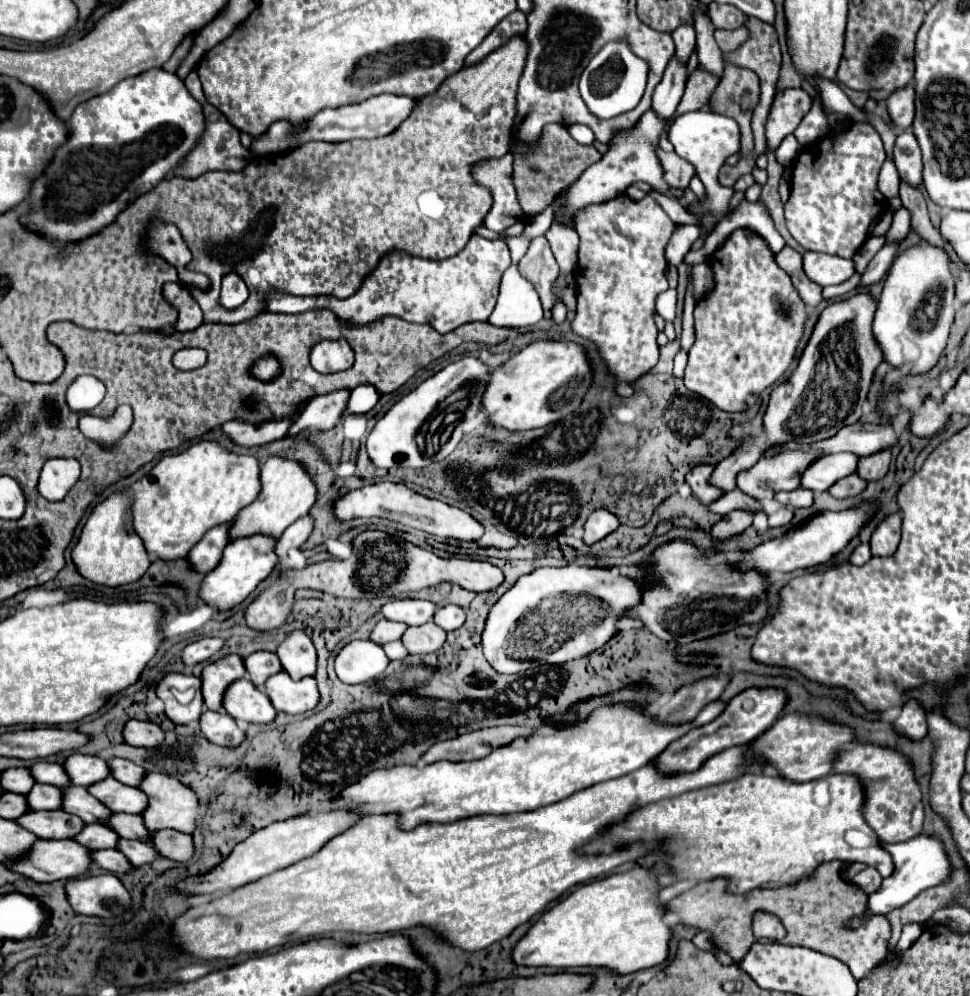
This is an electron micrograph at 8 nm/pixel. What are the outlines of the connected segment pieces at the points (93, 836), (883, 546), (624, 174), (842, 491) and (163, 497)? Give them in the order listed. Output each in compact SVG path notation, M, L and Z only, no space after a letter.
M95 823L95 825L85 825L85 829L75 837L75 841L79 841L81 845L97 851L97 849L113 849L117 847L121 837L117 837L117 833L113 833L113 829L109 829L107 825Z
M889 515L877 525L871 537L871 553L875 557L889 557L897 551L899 539L901 539L901 517Z
M653 109L645 111L641 115L641 119L637 121L637 125L633 125L633 129L619 129L613 133L611 141L609 141L609 151L601 157L601 161L593 163L589 169L585 169L585 173L581 173L581 177L567 189L565 197L557 199L555 203L555 215L561 209L561 205L567 205L567 217L573 221L575 211L589 205L589 203L603 203L609 201L621 193L625 193L625 189L635 183L635 181L645 181L649 183L649 187L661 195L669 195L671 185L665 181L663 177L663 169L661 169L661 161L657 161L657 147L659 147L659 137L665 129L669 121L657 117L657 113Z
M851 473L849 477L837 481L837 483L829 489L829 493L831 493L833 497L837 497L837 499L843 499L843 497L849 497L849 495L859 495L859 493L865 489L865 485L867 485L865 479L861 479L857 473Z
M193 441L185 451L165 455L139 483L133 485L133 529L143 539L149 553L161 559L181 559L215 525L227 523L261 493L261 463L255 455L235 453L219 441Z

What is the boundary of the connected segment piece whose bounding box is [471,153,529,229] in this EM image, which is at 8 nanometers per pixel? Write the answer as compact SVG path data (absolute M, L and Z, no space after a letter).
M507 153L499 159L477 161L471 165L473 179L491 191L493 205L485 217L485 225L489 229L497 229L498 225L515 225L525 223L529 217L521 211L517 201L517 193L513 187L513 155Z

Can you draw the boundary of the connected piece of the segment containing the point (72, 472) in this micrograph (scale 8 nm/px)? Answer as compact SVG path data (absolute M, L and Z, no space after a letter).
M49 459L41 469L37 491L49 501L61 501L79 481L79 475L81 465L77 459Z

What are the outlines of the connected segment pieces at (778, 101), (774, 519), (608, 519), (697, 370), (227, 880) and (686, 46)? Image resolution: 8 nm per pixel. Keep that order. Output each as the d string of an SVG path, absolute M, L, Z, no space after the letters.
M785 89L775 95L767 119L767 145L777 149L785 135L793 133L803 115L811 109L811 95L805 89Z
M781 507L779 511L775 511L775 513L769 515L769 527L783 527L783 525L787 525L791 519L793 519L793 509Z
M597 509L589 515L587 523L585 523L585 535L583 541L587 545L593 545L597 541L601 541L603 537L607 537L611 531L615 531L619 527L619 519L607 511L607 509Z
M735 229L725 243L707 259L713 269L713 289L695 307L695 343L685 367L685 387L723 411L747 411L759 395L775 385L795 361L795 351L803 339L807 311L791 277L777 265L769 243L749 229Z
M335 809L335 811L321 811L315 815L299 815L283 821L275 821L265 829L255 831L251 837L235 845L231 855L211 869L207 875L201 877L191 877L179 889L195 895L209 895L221 889L237 889L245 883L257 881L273 871L279 871L283 867L289 867L291 863L297 863L321 849L327 841L349 829L349 825L355 825L361 819L361 813L349 813L349 809Z
M679 25L673 31L673 41L675 41L677 57L681 57L681 61L687 61L693 47L695 47L695 27L693 25Z

